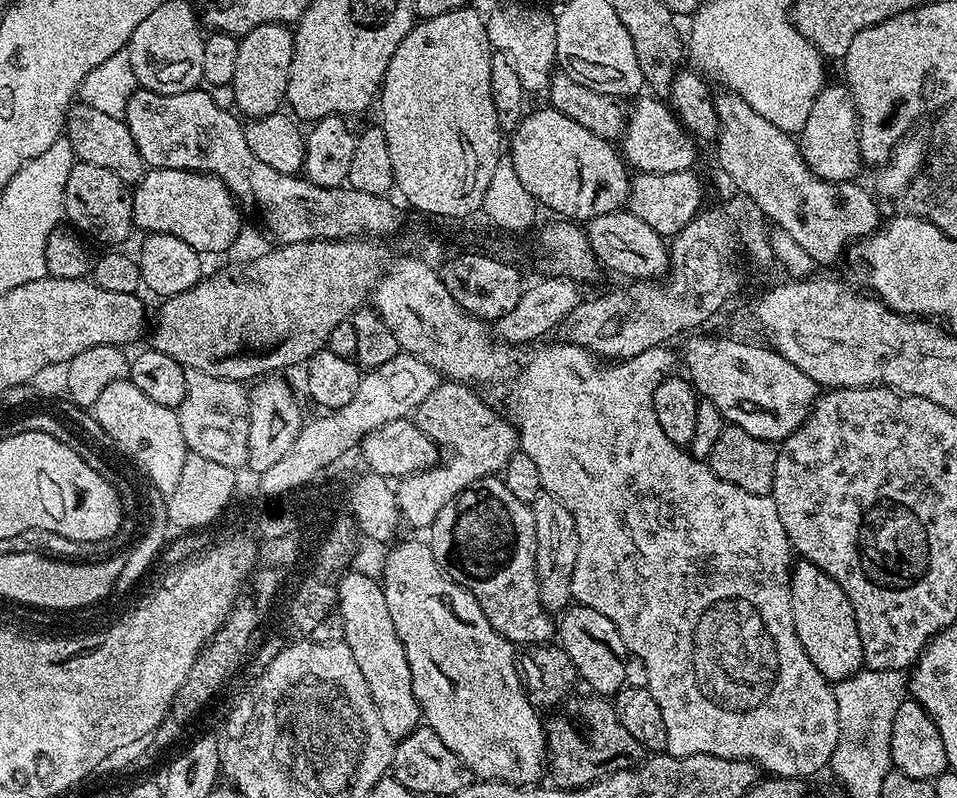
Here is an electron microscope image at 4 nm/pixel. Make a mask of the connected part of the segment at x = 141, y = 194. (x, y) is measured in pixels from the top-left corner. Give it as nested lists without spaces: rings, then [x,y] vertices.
[[[148,168],[139,177],[132,192],[132,222],[141,233],[161,232],[174,234],[174,238],[182,238],[186,246],[198,253],[224,252],[240,236],[240,212],[232,191],[215,176],[173,168]]]

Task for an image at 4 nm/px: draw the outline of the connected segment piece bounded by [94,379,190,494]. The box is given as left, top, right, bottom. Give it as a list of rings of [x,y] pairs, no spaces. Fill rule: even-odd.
[[[127,379],[110,382],[110,386],[98,394],[95,412],[101,430],[148,475],[149,482],[161,494],[170,493],[178,486],[182,466],[190,453],[182,438],[177,409],[158,406],[158,402],[146,398],[146,394]]]

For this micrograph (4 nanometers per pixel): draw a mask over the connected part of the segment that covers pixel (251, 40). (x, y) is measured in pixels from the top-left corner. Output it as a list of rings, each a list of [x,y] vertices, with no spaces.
[[[263,24],[239,37],[238,59],[234,65],[230,91],[240,107],[241,117],[269,116],[281,111],[288,95],[292,56],[296,52],[293,35],[293,29],[287,24]]]

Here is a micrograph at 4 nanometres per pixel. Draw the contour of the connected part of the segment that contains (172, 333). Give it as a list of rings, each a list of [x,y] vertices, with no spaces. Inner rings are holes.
[[[353,238],[350,240],[311,240],[310,242],[298,242],[297,244],[281,244],[273,247],[273,252],[264,252],[261,256],[253,258],[249,264],[232,264],[221,272],[216,272],[212,277],[201,279],[190,290],[186,290],[177,296],[169,296],[163,301],[160,313],[156,316],[156,325],[151,325],[152,341],[150,347],[162,354],[170,354],[174,362],[184,365],[185,368],[202,370],[206,374],[214,374],[218,378],[252,382],[257,378],[263,378],[269,374],[279,373],[279,368],[292,368],[295,364],[303,365],[315,352],[325,351],[330,334],[338,322],[347,320],[362,307],[371,297],[377,282],[386,271],[384,256],[376,249],[377,241],[372,238]]]

